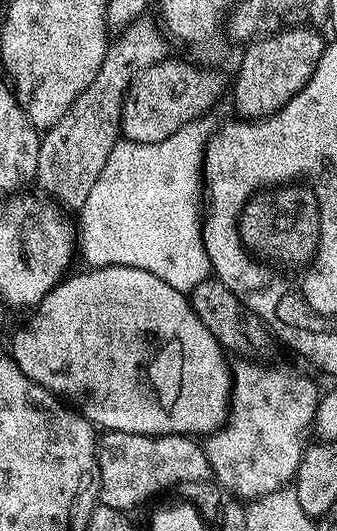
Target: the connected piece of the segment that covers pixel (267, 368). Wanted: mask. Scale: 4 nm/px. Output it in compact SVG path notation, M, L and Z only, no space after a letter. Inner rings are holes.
M238 359L233 362L230 415L225 425L209 434L204 441L213 480L227 494L247 502L257 501L259 497L277 489L285 489L297 478L302 453L312 437L314 416L320 400L320 388L312 378L294 369L285 369L282 365L262 364L266 363L258 359Z

